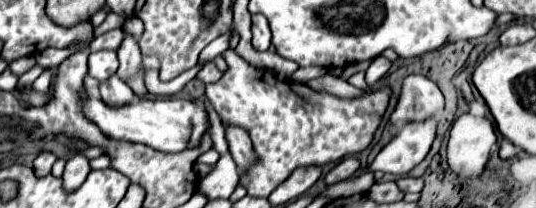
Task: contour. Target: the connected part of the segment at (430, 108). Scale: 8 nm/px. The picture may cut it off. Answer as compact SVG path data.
M409 75L401 85L401 93L391 113L391 123L401 119L405 121L423 121L433 117L443 107L443 95L439 87L425 75Z

